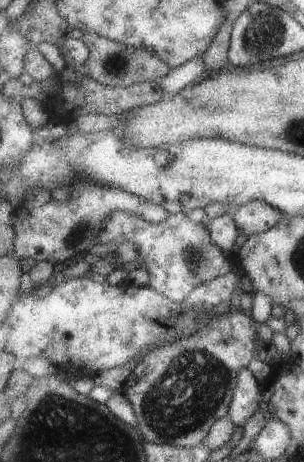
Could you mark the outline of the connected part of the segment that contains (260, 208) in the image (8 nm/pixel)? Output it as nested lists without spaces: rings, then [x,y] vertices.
[[[252,200],[251,203],[244,204],[235,209],[233,215],[241,232],[248,238],[270,230],[285,216],[280,208],[274,208],[262,200]]]

